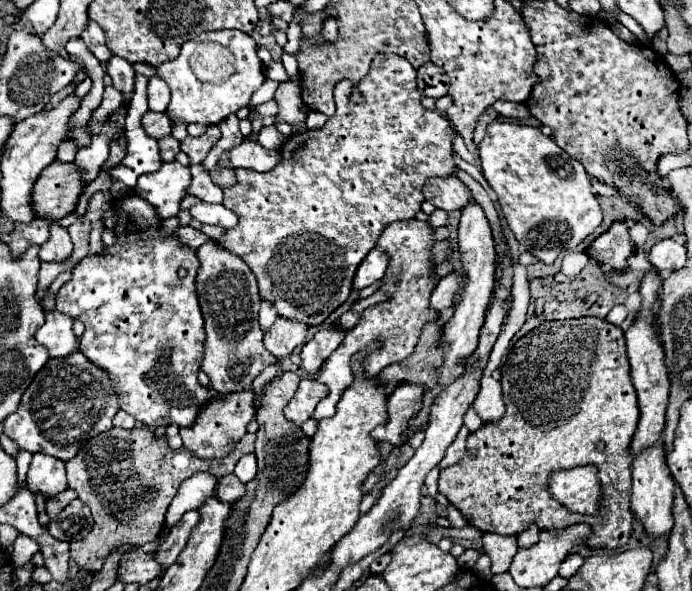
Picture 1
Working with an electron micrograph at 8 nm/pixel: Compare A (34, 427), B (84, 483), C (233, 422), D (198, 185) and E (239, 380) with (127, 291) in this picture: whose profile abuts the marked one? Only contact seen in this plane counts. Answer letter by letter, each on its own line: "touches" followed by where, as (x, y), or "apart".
A: touches (105, 371)
B: touches (146, 426)
C: touches (199, 412)
D: apart
E: touches (200, 308)

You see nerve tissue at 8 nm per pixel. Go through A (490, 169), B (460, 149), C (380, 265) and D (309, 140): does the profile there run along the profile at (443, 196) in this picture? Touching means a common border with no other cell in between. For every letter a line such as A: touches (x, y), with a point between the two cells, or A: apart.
A: apart
B: apart
C: apart
D: touches (428, 179)

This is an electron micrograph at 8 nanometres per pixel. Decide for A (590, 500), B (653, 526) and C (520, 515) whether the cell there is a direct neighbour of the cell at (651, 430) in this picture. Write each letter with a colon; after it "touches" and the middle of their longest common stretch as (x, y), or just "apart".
A: apart
B: touches (646, 449)
C: touches (635, 393)

